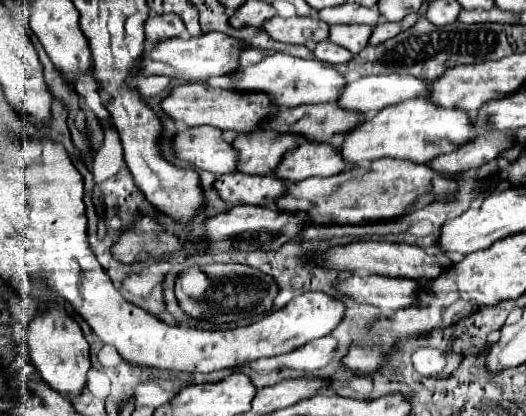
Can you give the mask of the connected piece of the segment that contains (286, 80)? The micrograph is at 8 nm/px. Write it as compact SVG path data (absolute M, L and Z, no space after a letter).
M272 54L266 56L262 62L252 66L242 66L234 72L238 78L236 90L240 92L264 92L272 98L276 106L302 106L302 104L322 104L322 102L336 102L338 94L344 86L344 76L336 72L334 66L322 60L304 60L290 54Z

